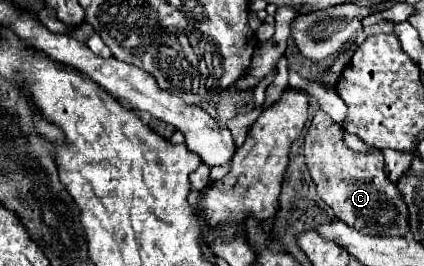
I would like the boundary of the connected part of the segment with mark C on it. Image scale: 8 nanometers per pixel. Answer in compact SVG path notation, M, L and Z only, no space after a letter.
M321 109L305 133L305 163L317 187L317 195L333 209L337 219L365 235L407 235L407 205L401 201L397 185L383 173L383 151L357 153L349 149L343 141L343 129Z

